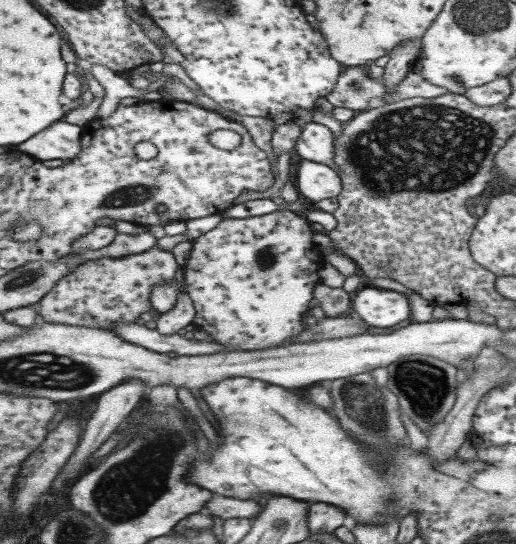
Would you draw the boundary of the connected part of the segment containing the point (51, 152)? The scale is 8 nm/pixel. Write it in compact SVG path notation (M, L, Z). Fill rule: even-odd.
M57 122L45 132L29 138L25 144L17 146L21 152L39 161L73 160L81 154L81 127L67 122Z

